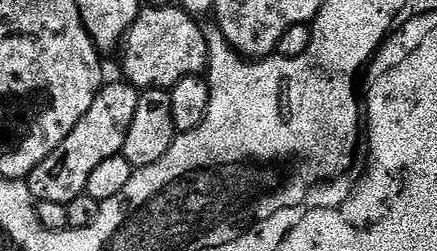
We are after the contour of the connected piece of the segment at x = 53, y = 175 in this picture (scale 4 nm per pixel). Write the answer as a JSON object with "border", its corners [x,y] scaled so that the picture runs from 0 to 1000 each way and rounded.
{"border":[[[270,319],[243,323],[217,382],[217,414],[199,430],[199,462],[162,510],[153,558],[98,637],[66,689],[62,737],[85,805],[114,805],[156,821],[172,781],[195,769],[199,717],[208,717],[208,685],[236,653],[236,637],[254,637],[254,622],[277,610],[281,574],[291,574],[291,526],[300,526],[300,478],[309,478],[309,430],[318,430],[318,363],[295,327]]]}

